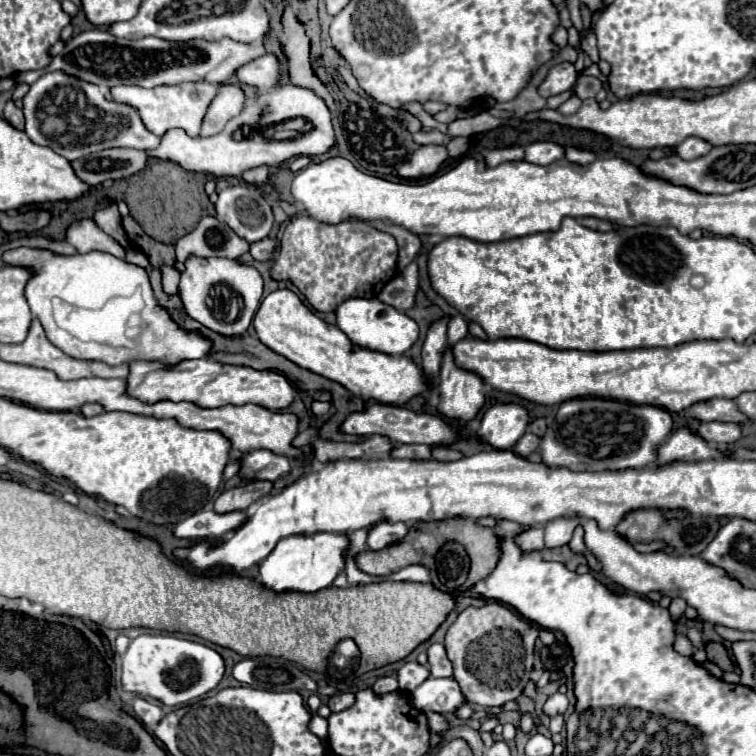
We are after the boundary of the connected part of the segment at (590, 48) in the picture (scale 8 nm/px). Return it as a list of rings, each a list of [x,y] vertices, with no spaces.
[[[581,36],[581,48],[593,62],[599,62],[599,52],[597,52],[597,44],[593,36]]]

